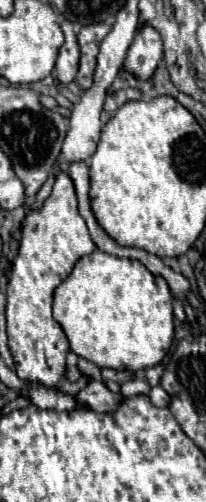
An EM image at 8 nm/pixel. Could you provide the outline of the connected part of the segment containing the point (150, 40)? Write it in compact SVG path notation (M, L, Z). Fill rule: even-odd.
M142 25L136 31L136 37L128 49L124 71L130 71L140 79L150 79L160 59L162 59L160 33L156 33L152 25Z

